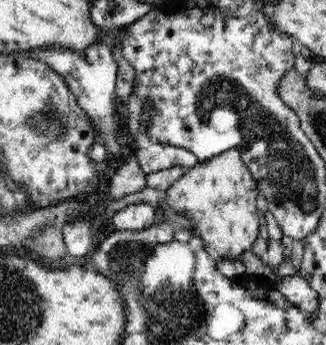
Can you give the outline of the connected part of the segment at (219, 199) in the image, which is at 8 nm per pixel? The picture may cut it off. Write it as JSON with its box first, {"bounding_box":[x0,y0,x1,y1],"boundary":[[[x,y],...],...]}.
{"bounding_box":[166,149,261,260],"boundary":[[[229,149],[225,153],[218,154],[217,157],[210,158],[209,161],[199,162],[191,168],[188,168],[175,184],[166,190],[167,205],[169,205],[177,214],[179,212],[189,212],[195,220],[197,226],[197,234],[201,236],[200,240],[205,240],[211,244],[211,248],[215,250],[217,258],[233,258],[237,260],[239,254],[251,250],[253,242],[258,240],[260,231],[261,213],[258,211],[257,196],[259,195],[256,187],[255,179],[247,165],[242,161],[242,154],[239,149]]]}

